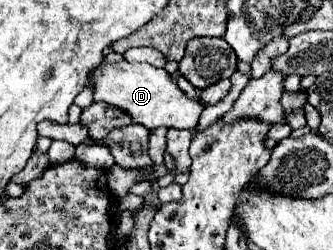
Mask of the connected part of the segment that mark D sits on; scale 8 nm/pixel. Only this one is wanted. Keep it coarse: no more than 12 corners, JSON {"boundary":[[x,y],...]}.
{"boundary":[[103,62],[93,102],[135,124],[195,128],[203,104],[165,68]]}

